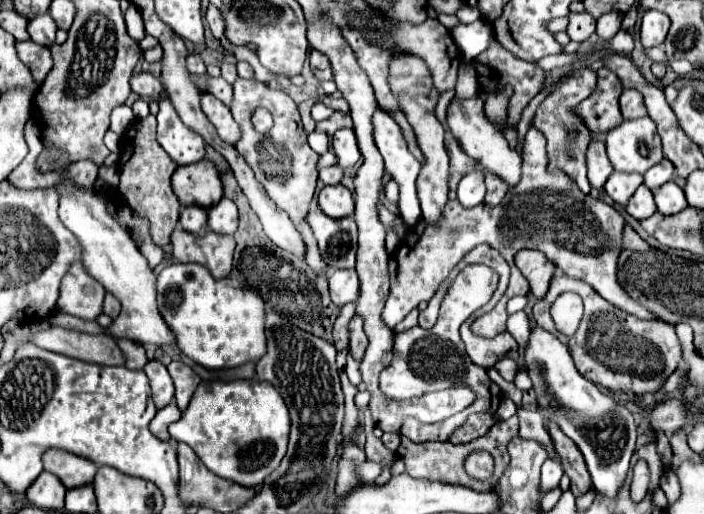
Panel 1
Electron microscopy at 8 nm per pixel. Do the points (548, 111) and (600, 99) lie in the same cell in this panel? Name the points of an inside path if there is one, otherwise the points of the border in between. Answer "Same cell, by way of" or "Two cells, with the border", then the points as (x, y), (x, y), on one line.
Two cells, with the border (576, 109), (577, 104), (580, 104), (583, 100), (585, 100), (585, 98), (588, 98), (597, 89), (598, 80), (596, 72)

